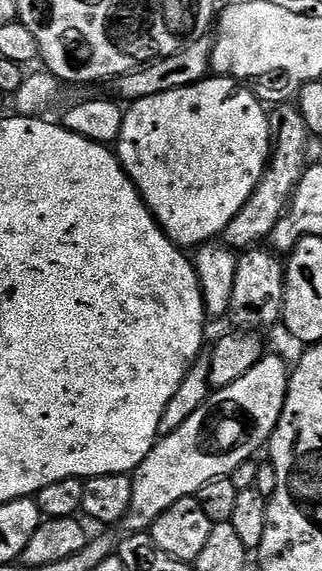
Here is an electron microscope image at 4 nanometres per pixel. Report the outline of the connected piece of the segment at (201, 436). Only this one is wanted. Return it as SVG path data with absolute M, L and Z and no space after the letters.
M267 353L259 361L259 365L255 365L255 369L247 369L247 373L239 377L239 381L213 391L209 400L199 405L199 409L195 409L195 413L191 413L191 417L187 417L187 421L183 421L179 429L175 429L175 433L160 436L153 444L151 453L147 453L147 457L137 466L136 471L132 472L131 505L120 521L120 530L123 529L125 535L148 532L154 521L167 509L171 509L175 501L196 496L197 491L203 489L203 485L207 485L207 481L232 476L233 471L239 469L239 465L250 462L254 458L253 454L268 444L274 429L277 428L287 397L290 374L290 364L285 364L273 353Z

